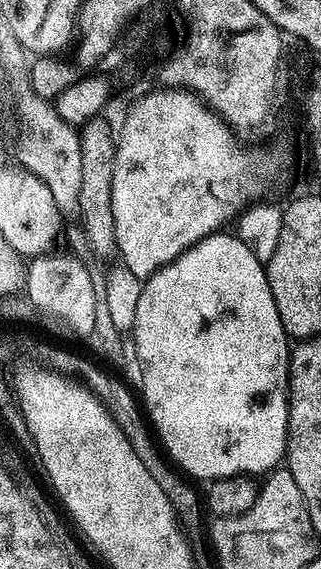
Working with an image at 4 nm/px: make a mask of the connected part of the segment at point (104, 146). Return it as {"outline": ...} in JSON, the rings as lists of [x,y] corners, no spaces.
{"outline":[[[102,117],[92,118],[81,127],[81,190],[77,218],[83,225],[87,246],[99,258],[107,258],[117,251],[117,228],[113,225],[113,164],[115,143],[113,130],[103,123]]]}

